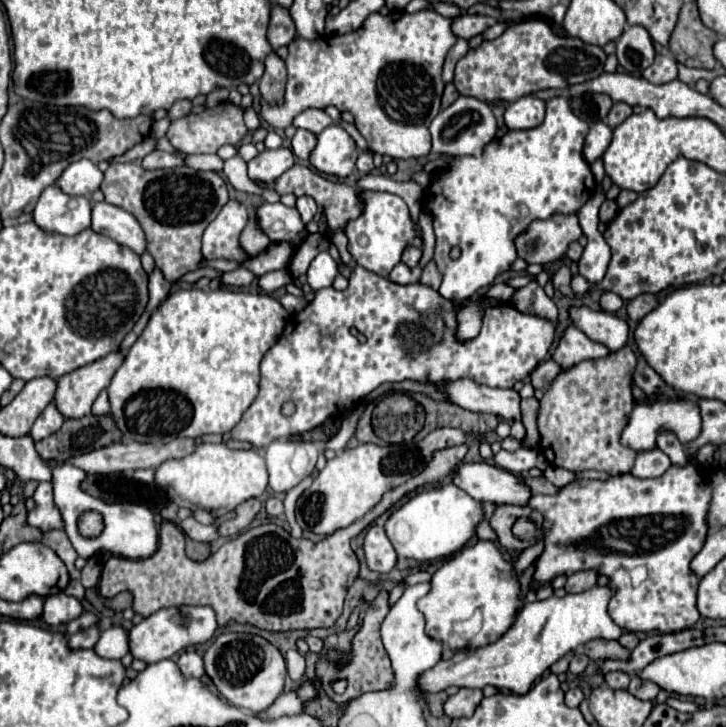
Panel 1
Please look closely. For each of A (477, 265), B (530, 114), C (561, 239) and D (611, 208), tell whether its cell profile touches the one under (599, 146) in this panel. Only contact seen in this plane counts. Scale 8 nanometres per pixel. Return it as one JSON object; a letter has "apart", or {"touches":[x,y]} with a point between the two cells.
{"A":{"touches":[583,147]},"B":"apart","C":"apart","D":"apart"}

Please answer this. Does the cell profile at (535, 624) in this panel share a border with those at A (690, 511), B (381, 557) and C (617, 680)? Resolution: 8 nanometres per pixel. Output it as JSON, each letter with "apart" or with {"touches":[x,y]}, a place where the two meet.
{"A":{"touches":[608,612]},"B":"apart","C":"apart"}

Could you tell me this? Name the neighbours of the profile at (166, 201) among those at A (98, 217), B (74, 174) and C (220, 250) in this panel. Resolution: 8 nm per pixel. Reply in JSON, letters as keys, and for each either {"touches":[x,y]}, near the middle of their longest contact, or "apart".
{"A":{"touches":[134,217]},"B":{"touches":[102,180]},"C":{"touches":[208,225]}}

